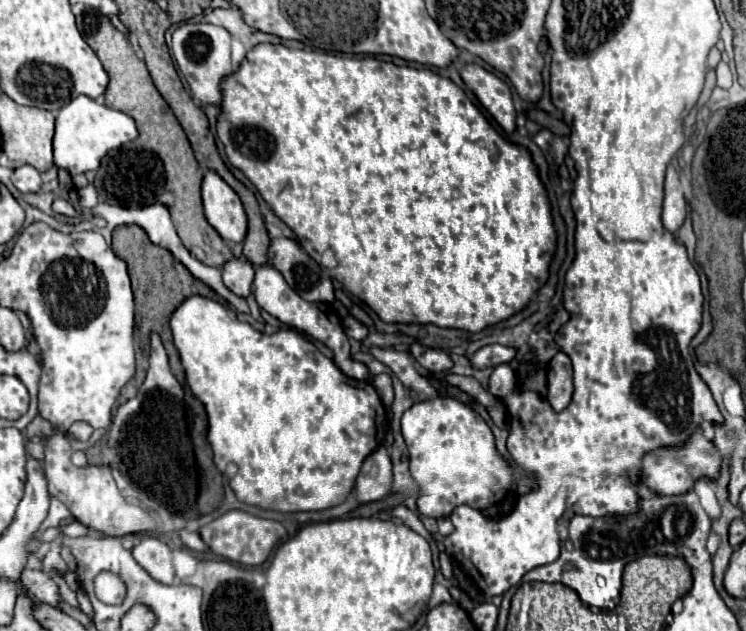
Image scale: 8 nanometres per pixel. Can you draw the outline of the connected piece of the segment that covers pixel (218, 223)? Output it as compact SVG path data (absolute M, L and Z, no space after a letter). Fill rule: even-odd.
M206 170L204 174L202 200L206 218L216 228L216 232L226 242L242 242L248 230L242 202L214 170Z

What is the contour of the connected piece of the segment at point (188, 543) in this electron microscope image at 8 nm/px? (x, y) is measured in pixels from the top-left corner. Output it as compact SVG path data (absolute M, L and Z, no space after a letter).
M180 530L180 532L176 532L178 534L178 538L180 538L180 542L186 546L186 548L190 548L190 550L196 550L196 552L202 552L202 550L208 550L206 546L204 546L204 542L202 542L202 538L200 538L200 534L198 532L190 532L190 530Z

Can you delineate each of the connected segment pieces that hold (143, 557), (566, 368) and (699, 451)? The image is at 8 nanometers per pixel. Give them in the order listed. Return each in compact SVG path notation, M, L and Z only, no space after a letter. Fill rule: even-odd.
M152 536L142 538L138 546L132 550L134 560L158 582L174 584L174 566L172 566L172 552L170 548Z
M558 352L548 364L548 400L556 412L572 400L572 364L564 352Z
M694 432L692 438L682 448L648 452L642 462L642 484L646 484L648 488L654 488L660 494L678 496L678 494L690 492L694 484L702 478L716 480L720 476L720 466L722 466L722 456L716 450L716 446L708 442L700 432ZM686 450L690 452L686 454Z

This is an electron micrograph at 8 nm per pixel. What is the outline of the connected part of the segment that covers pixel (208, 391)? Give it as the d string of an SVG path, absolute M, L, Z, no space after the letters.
M204 296L186 298L172 314L170 328L188 386L208 412L208 442L214 452L214 464L220 472L228 464L238 466L236 478L230 478L230 488L240 502L278 512L302 512L326 510L348 498L364 458L380 446L386 432L384 406L370 382L356 382L344 376L298 330L262 334L248 322L240 322L222 304Z

